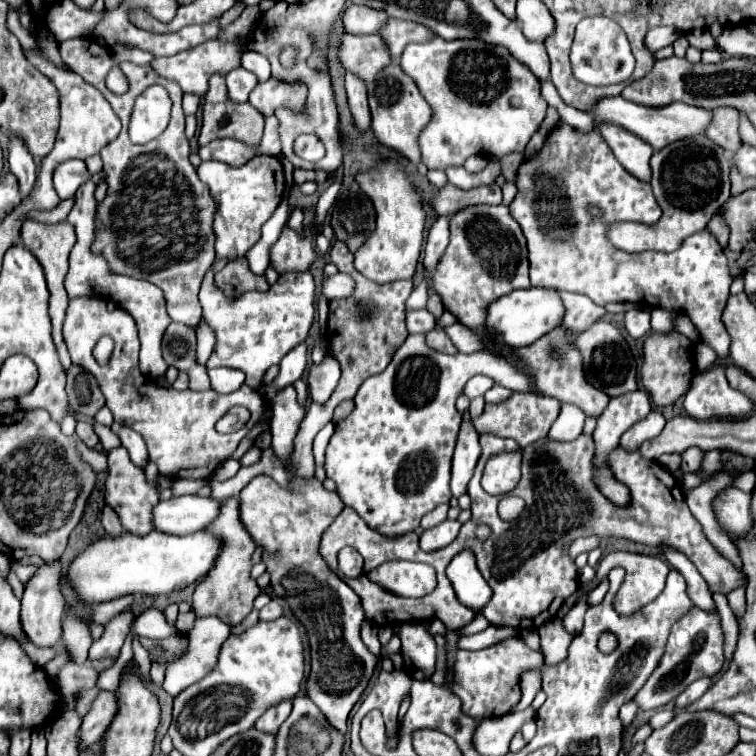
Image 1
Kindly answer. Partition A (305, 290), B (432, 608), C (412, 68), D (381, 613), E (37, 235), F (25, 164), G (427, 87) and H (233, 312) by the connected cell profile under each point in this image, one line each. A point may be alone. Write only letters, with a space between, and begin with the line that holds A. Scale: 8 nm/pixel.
A H
B D
C G
E
F

